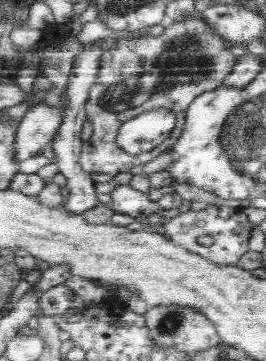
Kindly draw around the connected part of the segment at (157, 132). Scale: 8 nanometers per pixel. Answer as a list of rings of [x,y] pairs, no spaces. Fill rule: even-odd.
[[[168,107],[141,112],[121,124],[116,143],[131,156],[144,155],[165,142],[176,127],[177,115]]]

